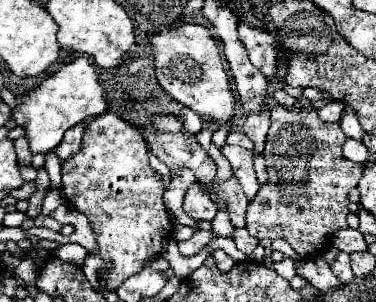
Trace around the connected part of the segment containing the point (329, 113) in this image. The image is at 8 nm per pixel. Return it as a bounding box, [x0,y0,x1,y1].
[318,101,344,123]

